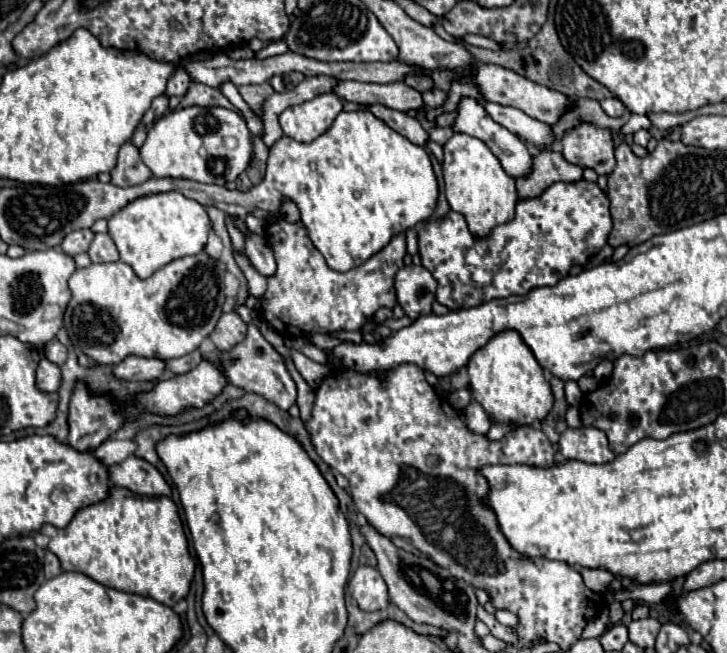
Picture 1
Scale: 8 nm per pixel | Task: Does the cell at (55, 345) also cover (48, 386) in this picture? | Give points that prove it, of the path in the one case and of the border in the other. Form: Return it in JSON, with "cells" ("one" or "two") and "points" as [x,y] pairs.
{"cells":"two","points":[[42,354],[46,355],[46,357],[49,360],[51,360],[51,362],[54,362],[55,364],[58,364],[61,367]]}

